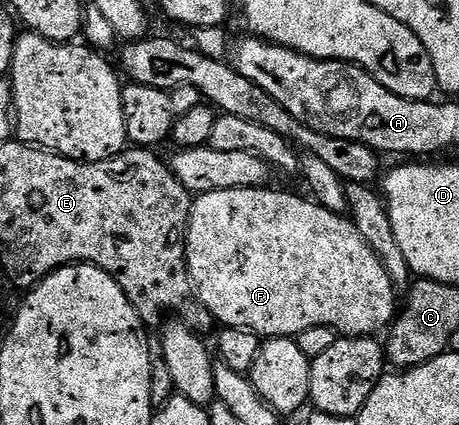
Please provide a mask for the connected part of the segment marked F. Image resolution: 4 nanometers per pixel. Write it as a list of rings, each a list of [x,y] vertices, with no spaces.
[[[239,186],[236,190],[226,192],[206,192],[199,195],[192,203],[192,215],[188,221],[188,240],[184,243],[188,253],[188,274],[192,278],[195,297],[212,313],[213,319],[221,327],[244,328],[252,330],[265,339],[291,338],[306,332],[310,328],[329,326],[340,336],[372,336],[389,325],[397,317],[396,293],[398,287],[386,272],[382,260],[362,240],[358,228],[352,223],[351,217],[330,212],[315,200],[307,197],[299,198],[296,194],[283,194],[280,190],[268,190],[254,186]]]

